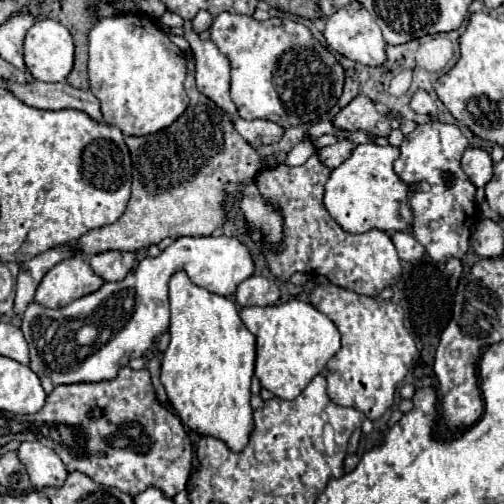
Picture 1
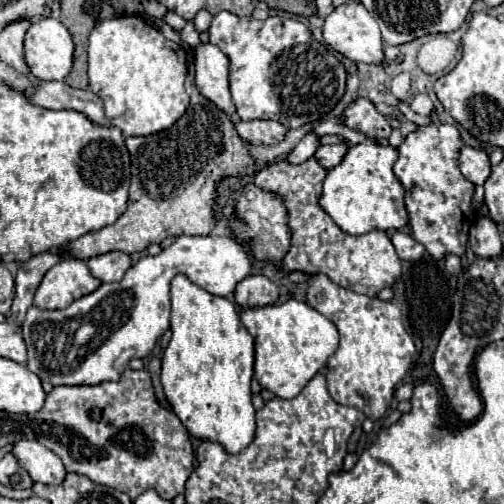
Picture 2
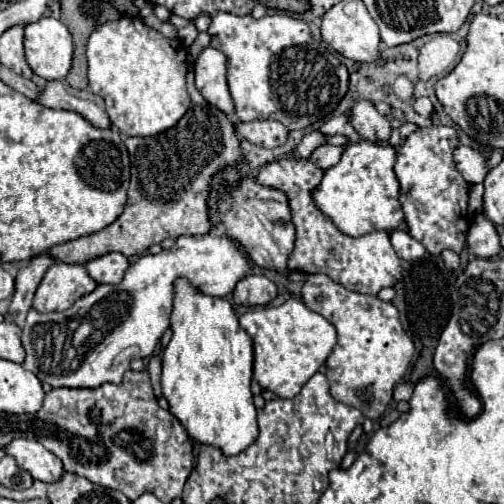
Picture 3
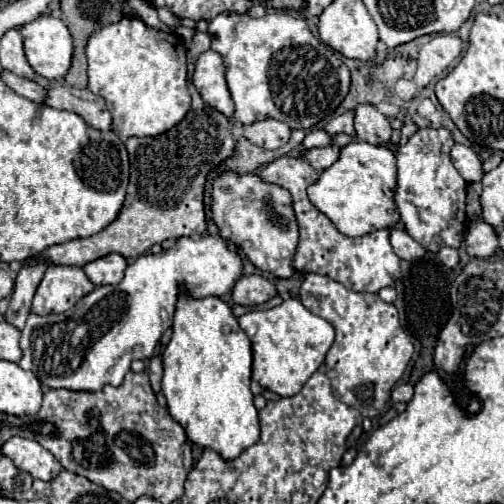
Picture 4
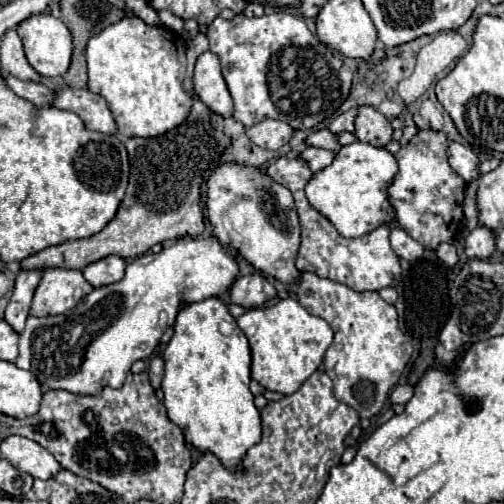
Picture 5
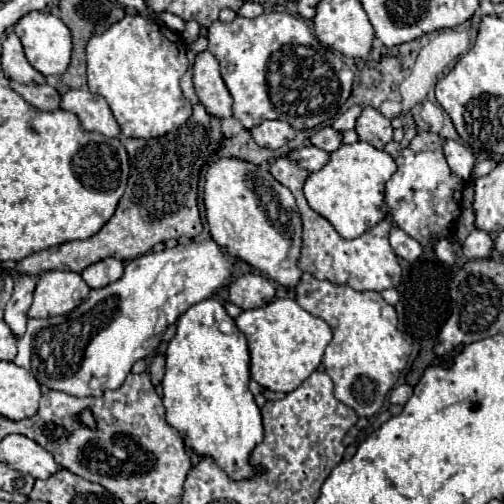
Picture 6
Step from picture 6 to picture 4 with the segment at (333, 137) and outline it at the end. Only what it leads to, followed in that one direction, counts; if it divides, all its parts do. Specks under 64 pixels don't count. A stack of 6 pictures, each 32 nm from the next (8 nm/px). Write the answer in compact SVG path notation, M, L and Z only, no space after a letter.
M312 130L312 132L308 132L306 138L304 138L304 142L302 142L300 154L306 154L308 150L318 148L318 146L330 146L330 134L326 134L324 130Z

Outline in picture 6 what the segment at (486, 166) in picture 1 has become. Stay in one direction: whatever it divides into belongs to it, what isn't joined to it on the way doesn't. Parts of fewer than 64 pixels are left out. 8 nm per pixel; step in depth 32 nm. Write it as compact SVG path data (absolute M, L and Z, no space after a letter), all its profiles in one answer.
M446 140L444 154L446 154L448 166L452 168L452 172L456 172L456 176L460 176L464 182L468 182L472 178L474 166L476 166L476 156L470 152L470 148L466 148L460 142Z

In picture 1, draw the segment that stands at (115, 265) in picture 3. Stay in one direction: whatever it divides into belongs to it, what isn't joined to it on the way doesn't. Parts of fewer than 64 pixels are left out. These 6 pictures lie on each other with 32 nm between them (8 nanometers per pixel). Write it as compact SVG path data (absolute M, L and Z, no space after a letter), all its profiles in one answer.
M108 250L108 252L100 252L90 256L88 260L92 264L92 270L102 276L106 282L114 282L114 280L124 280L134 266L138 264L136 254L134 252L126 252L126 250Z

